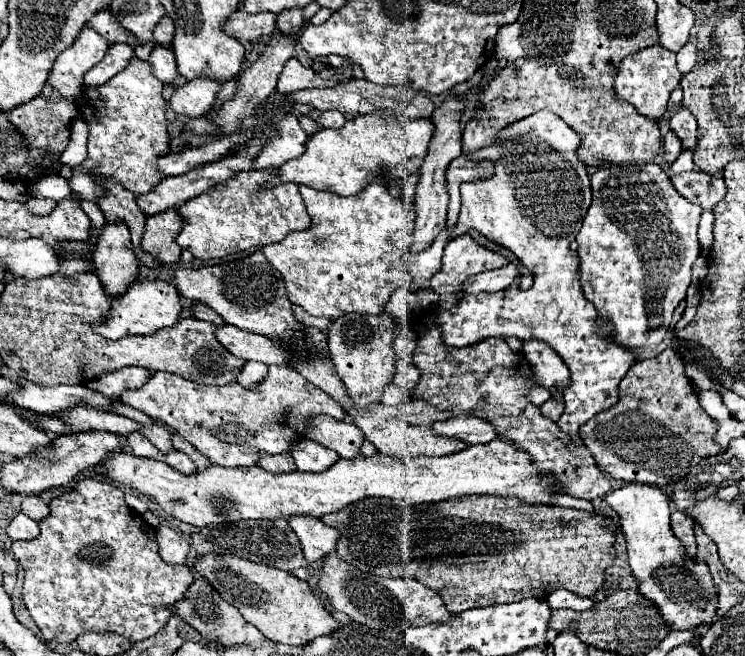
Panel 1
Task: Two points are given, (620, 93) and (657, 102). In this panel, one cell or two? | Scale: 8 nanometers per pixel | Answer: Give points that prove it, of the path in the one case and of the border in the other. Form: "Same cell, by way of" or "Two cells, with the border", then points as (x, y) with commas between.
Same cell, by way of (622, 80), (649, 84)

